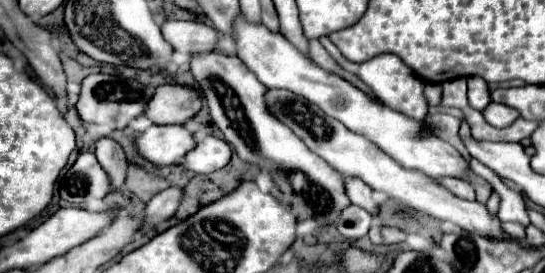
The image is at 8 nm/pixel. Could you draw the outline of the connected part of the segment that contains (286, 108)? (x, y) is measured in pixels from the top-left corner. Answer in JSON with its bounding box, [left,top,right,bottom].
[267,89,507,239]

